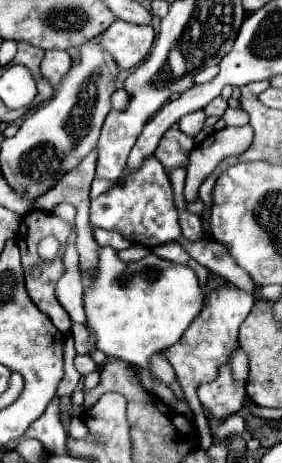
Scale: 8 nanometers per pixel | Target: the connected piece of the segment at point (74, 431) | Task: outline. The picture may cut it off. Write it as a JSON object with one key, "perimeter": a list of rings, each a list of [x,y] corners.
{"perimeter":[[[72,417],[70,419],[70,427],[68,427],[68,435],[72,439],[84,439],[88,435],[88,427],[84,425],[84,421],[80,417]]]}

